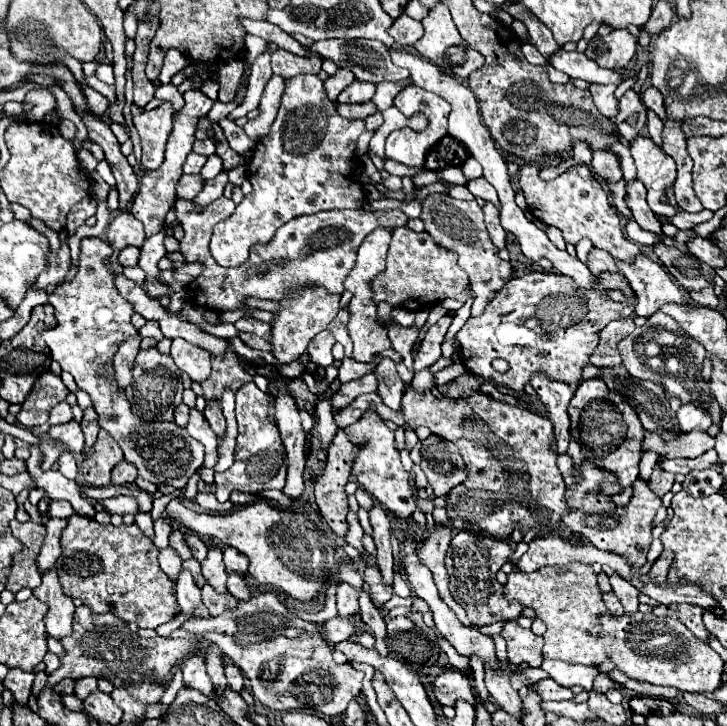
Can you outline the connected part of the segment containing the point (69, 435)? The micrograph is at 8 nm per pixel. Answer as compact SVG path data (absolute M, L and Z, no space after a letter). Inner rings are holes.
M74 419L64 423L64 425L56 425L56 427L50 427L48 431L48 437L52 441L58 441L62 443L68 451L72 453L80 453L82 447L84 447L84 433L80 429L80 423L76 423Z

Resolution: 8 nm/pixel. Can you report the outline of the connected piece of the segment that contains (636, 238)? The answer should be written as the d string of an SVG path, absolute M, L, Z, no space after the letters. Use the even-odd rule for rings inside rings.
M628 221L628 223L626 223L626 233L628 233L630 241L634 241L634 243L638 243L638 245L644 245L644 247L654 247L656 243L674 245L674 239L670 239L670 237L666 237L666 235L658 237L658 235L654 235L654 233L650 233L650 231L644 231L644 229L640 229L640 225L636 225L636 221Z

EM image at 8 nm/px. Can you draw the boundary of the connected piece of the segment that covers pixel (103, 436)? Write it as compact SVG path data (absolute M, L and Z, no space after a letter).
M100 429L98 441L92 445L92 449L82 451L82 473L86 483L92 487L106 487L110 483L112 467L122 459L124 455L120 445L110 433Z

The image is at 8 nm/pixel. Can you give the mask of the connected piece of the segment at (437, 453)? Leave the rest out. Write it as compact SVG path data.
M430 435L426 441L422 441L420 467L426 473L436 497L446 497L450 489L464 483L466 479L466 467L456 445L442 441L436 435Z

